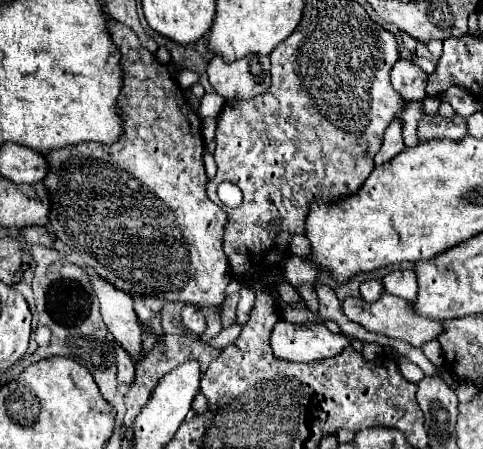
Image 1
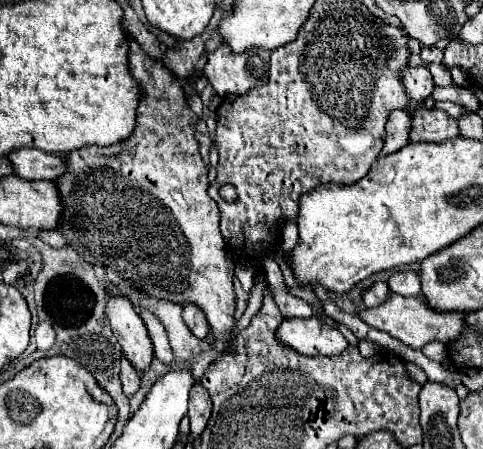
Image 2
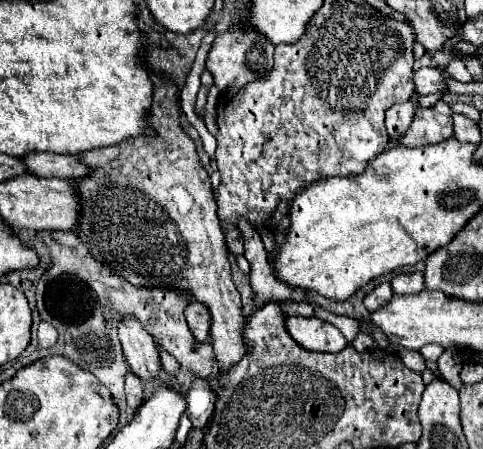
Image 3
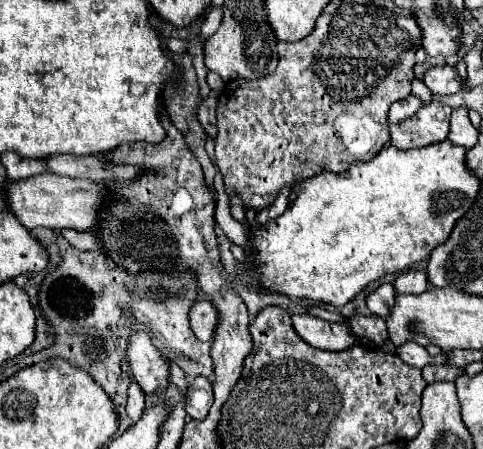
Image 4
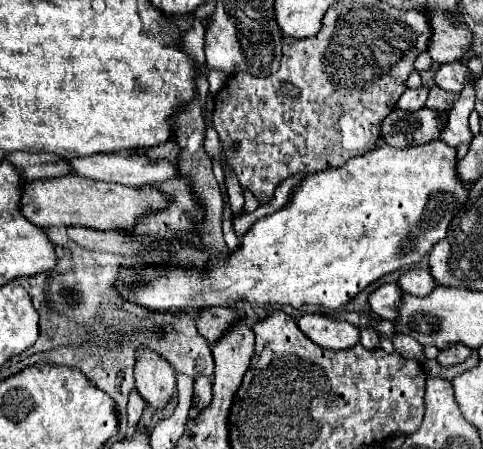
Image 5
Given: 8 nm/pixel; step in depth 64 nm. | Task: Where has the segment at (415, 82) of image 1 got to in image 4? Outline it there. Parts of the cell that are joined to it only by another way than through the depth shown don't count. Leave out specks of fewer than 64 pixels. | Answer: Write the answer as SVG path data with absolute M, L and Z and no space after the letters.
M440 66L440 68L430 68L424 76L422 82L428 86L432 94L456 94L460 90L460 76L452 66Z

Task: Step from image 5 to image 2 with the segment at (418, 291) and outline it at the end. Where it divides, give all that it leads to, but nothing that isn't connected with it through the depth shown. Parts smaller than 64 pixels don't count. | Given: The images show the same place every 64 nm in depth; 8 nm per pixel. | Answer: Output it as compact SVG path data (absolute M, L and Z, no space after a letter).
M400 270L394 272L388 280L390 292L400 294L400 296L418 296L420 294L420 278L418 272L412 270Z

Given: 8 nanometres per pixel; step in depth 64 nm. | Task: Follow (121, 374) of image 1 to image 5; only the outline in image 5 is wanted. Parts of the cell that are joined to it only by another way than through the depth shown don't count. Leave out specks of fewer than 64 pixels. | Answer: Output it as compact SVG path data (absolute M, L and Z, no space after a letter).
M134 388L130 392L130 400L128 400L128 424L130 428L136 428L140 418L142 418L142 410L144 410L144 398L138 394L138 390Z

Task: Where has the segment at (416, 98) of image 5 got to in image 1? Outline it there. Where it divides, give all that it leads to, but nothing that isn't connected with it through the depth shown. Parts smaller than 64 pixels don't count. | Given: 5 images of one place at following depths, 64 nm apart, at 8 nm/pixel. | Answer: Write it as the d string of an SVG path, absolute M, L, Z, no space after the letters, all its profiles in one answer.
M392 120L392 124L386 128L384 132L384 140L382 140L382 146L374 158L374 166L380 166L380 164L386 164L388 160L392 160L400 150L404 148L404 142L400 138L400 120Z

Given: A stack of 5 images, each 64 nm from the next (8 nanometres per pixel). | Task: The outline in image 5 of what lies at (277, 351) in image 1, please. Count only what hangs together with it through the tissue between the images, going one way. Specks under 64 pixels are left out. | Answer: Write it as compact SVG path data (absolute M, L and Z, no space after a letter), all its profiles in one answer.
M304 314L296 324L314 344L328 350L346 350L356 346L360 340L360 330L356 326L328 320L322 314Z

